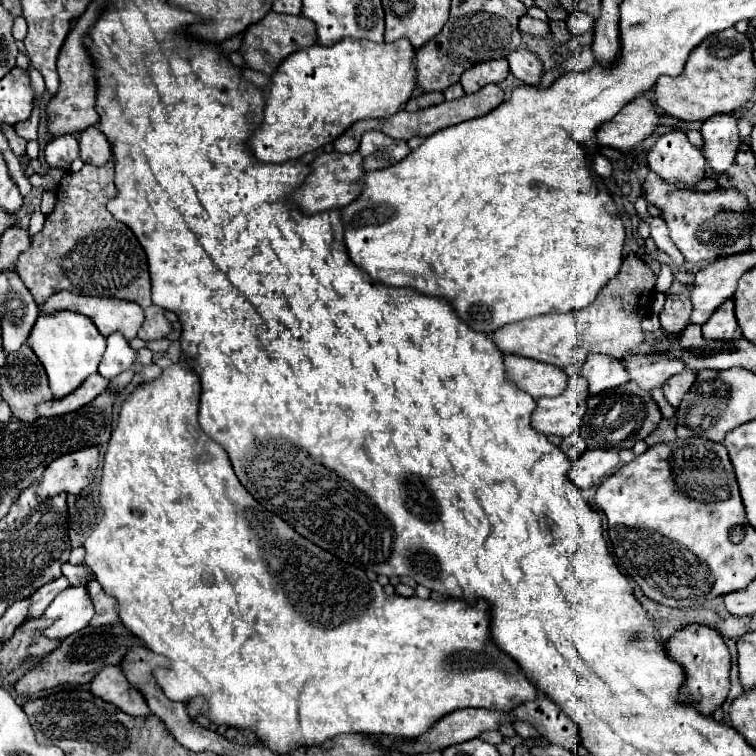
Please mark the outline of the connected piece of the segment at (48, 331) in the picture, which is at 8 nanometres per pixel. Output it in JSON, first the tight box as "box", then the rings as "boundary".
{"box":[27,311,105,397],"boundary":[[[73,311],[39,313],[29,333],[27,345],[35,351],[35,355],[43,363],[53,395],[65,397],[67,393],[77,389],[81,381],[97,373],[97,365],[105,351],[105,337],[99,333],[99,329],[95,329],[95,323],[81,313],[73,313]]]}

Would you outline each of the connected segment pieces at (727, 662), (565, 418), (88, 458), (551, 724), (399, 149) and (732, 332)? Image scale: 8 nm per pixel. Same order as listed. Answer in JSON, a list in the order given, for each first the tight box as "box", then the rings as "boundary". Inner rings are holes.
[{"box":[665,625,731,715],"boundary":[[[687,625],[685,629],[677,631],[667,643],[665,643],[667,655],[679,663],[685,671],[685,683],[683,683],[683,693],[681,701],[687,701],[693,705],[701,715],[713,715],[715,709],[723,705],[729,693],[729,671],[731,671],[731,655],[729,649],[723,641],[723,637],[705,625]]]},{"box":[531,377,587,437],"boundary":[[[569,377],[567,389],[551,399],[539,399],[531,415],[533,429],[545,435],[569,437],[577,431],[585,411],[587,411],[587,381],[585,377]]]},{"box":[39,447,99,499],"boundary":[[[87,447],[75,453],[67,453],[53,461],[49,469],[45,469],[39,481],[39,497],[49,499],[61,491],[65,493],[81,493],[97,473],[99,465],[99,447]]]},{"box":[513,695,581,753],"boundary":[[[539,695],[535,701],[521,703],[521,707],[513,709],[513,717],[521,721],[529,721],[543,737],[549,739],[553,745],[561,745],[575,753],[581,747],[579,727],[575,721],[569,721],[551,699]]]},{"box":[359,131,411,171],"boundary":[[[367,131],[361,139],[361,145],[359,145],[359,153],[365,159],[363,167],[367,171],[391,167],[391,165],[399,163],[409,151],[411,149],[409,149],[407,141],[391,139],[381,131]]]},{"box":[703,301,743,341],"boundary":[[[727,301],[725,305],[721,305],[721,309],[717,309],[717,313],[713,313],[713,317],[709,317],[709,321],[703,325],[703,337],[713,341],[741,339],[743,333],[737,325],[733,309],[735,309],[733,301]]]}]

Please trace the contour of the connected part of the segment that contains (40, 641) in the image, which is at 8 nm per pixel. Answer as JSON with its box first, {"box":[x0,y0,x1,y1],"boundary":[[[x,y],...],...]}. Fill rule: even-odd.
{"box":[29,633,62,658],"boundary":[[[35,633],[34,642],[29,646],[30,658],[38,657],[43,654],[47,654],[56,649],[62,642],[60,640],[50,640],[41,633]]]}

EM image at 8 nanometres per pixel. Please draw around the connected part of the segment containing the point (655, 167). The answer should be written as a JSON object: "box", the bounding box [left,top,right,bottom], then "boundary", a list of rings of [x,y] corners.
{"box":[647,131,707,187],"boundary":[[[671,131],[667,135],[661,135],[657,139],[657,143],[651,147],[651,151],[647,153],[647,161],[649,161],[649,169],[655,171],[663,181],[667,181],[671,185],[683,183],[687,187],[695,187],[707,175],[707,161],[703,157],[703,153],[689,143],[689,139],[683,131]]]}

